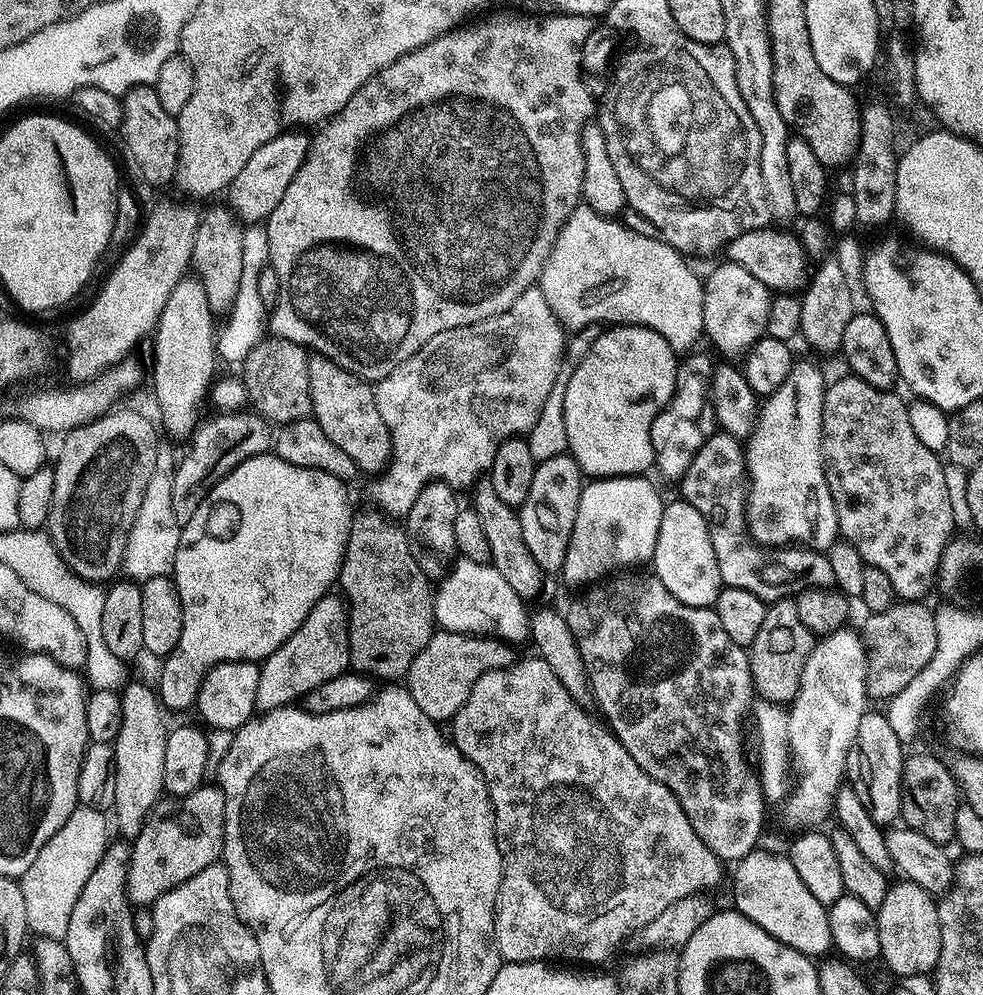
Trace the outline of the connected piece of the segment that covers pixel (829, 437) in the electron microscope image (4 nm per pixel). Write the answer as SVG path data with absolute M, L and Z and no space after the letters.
M844 374L833 384L831 381L824 390L820 451L824 453L824 473L830 498L834 498L839 535L858 546L858 554L862 554L867 567L882 570L890 578L890 586L894 586L901 601L920 602L925 599L928 587L933 587L944 547L957 527L950 510L950 498L954 494L948 489L941 457L918 442L910 427L908 404L896 394L870 386L870 382L851 374Z

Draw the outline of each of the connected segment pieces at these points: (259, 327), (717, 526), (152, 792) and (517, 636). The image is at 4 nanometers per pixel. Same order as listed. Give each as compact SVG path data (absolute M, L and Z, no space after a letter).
M260 222L249 223L242 234L242 282L238 282L238 294L227 313L228 321L225 322L224 328L222 324L216 337L216 354L223 363L225 360L228 364L243 365L250 350L254 350L254 346L265 339L266 305L259 293L258 278L261 269L269 263L269 254L267 227Z
M716 430L705 439L684 476L680 477L678 487L679 499L694 506L694 510L706 518L723 587L750 590L750 594L758 594L765 602L775 602L804 588L834 585L834 570L823 551L807 546L765 546L746 535L750 489L746 448L729 432Z
M140 680L133 684L125 683L120 692L120 702L122 724L112 750L116 769L111 811L116 812L115 827L117 824L128 838L134 838L142 830L144 821L153 815L156 803L165 795L162 765L166 758L166 738L170 728L169 725L164 725L165 713L153 685L151 688Z
M457 559L439 584L432 601L437 625L443 631L467 632L473 636L494 636L497 640L505 642L529 639L529 611L524 610L525 603L514 590L514 586L510 586L510 582L506 582L506 578L502 578L502 574L498 574L498 570L493 568L491 563Z

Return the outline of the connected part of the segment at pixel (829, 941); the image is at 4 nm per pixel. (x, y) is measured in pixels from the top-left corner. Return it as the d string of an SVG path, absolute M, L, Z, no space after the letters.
M757 848L735 863L732 878L733 907L768 934L804 956L825 957L834 946L834 926L829 909L802 883L783 853Z

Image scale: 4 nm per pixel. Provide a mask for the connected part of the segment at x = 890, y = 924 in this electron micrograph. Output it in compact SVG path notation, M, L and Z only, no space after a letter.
M903 878L889 883L886 890L886 898L880 908L875 909L876 921L878 922L878 942L880 943L879 959L896 976L924 976L935 973L936 963L942 950L942 930L938 922L938 900L935 895L922 886L918 886L912 880Z

